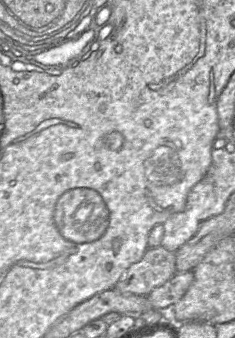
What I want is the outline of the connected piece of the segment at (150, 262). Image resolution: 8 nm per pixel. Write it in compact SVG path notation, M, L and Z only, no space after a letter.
M161 245L148 248L142 259L123 274L114 289L123 294L148 296L176 273L175 252Z

